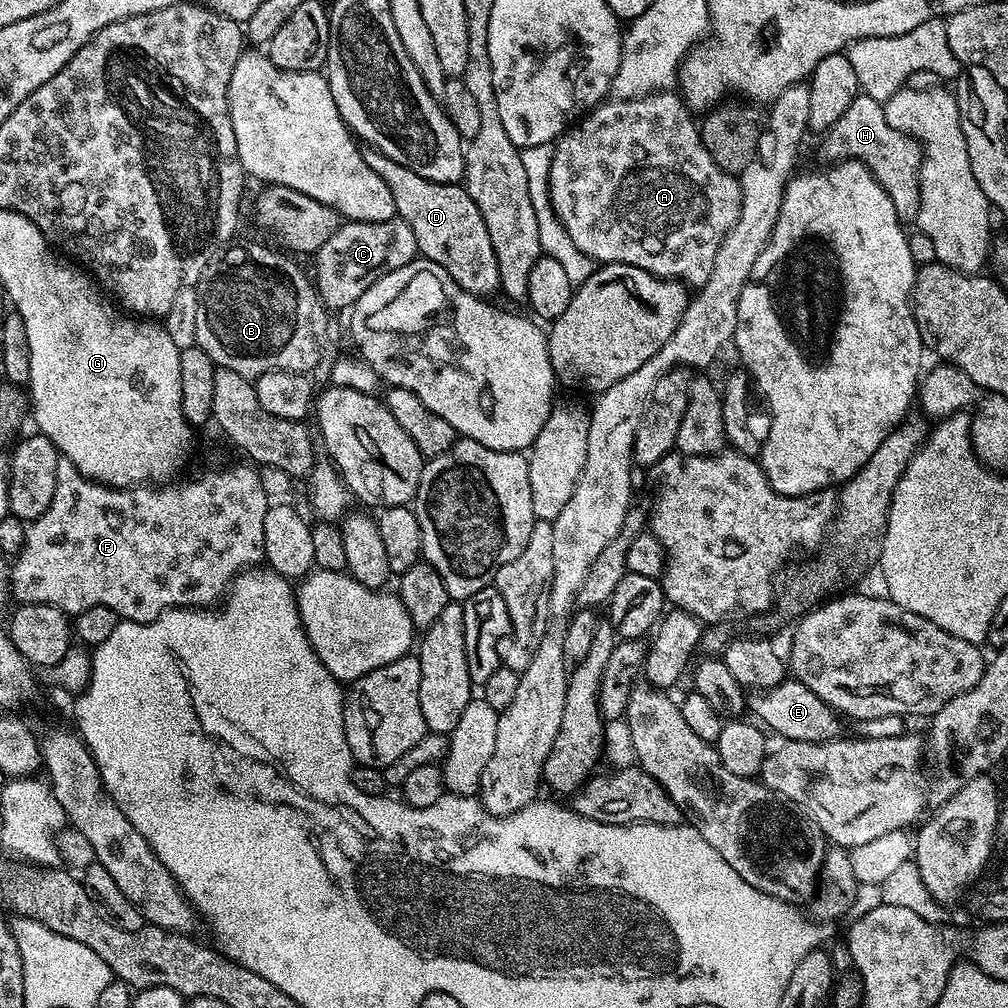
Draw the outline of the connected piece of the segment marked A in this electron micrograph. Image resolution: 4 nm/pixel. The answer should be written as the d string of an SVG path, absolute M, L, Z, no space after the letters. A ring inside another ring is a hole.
M669 90L651 92L648 96L639 96L633 100L612 98L597 104L587 115L577 119L555 141L552 165L548 171L548 200L566 234L574 238L574 246L578 246L580 253L588 256L593 262L638 266L652 276L659 276L665 280L678 280L698 290L704 285L706 278L710 278L710 270L714 270L714 254L718 254L718 246L722 246L724 236L732 229L740 213L740 181L733 173L722 170L718 162L714 162L710 150L706 150L702 142L694 113L684 104L683 96Z

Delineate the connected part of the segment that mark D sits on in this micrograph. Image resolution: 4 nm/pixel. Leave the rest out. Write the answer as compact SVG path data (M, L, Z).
M368 146L363 149L364 161L386 187L394 198L396 216L414 230L414 242L417 253L430 262L438 262L454 282L471 296L492 298L500 292L498 262L494 258L494 246L490 246L490 234L486 234L486 222L478 214L474 198L470 198L467 188L460 184L439 184L414 174L402 162L386 158L386 154Z

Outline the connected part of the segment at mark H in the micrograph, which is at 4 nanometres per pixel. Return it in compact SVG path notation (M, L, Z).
M859 95L850 102L850 106L823 133L825 161L857 160L872 171L880 185L890 194L890 202L894 202L894 210L901 222L915 221L920 205L920 171L924 161L924 152L920 143L910 134L902 130L894 130L890 122L886 122L886 114L881 101L866 95Z

